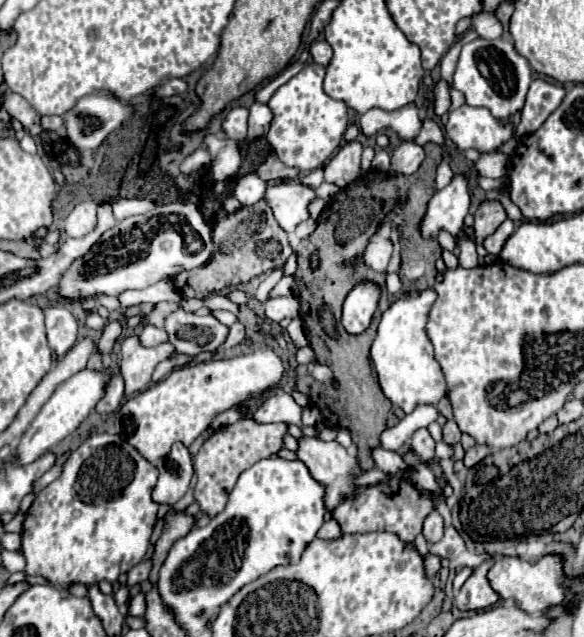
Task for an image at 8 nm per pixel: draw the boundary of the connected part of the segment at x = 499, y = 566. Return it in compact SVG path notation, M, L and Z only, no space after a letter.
M546 555L536 563L528 563L520 557L512 557L508 561L498 561L488 571L488 581L492 589L502 599L516 599L520 607L528 613L542 613L544 609L558 605L564 601L564 573L562 573L562 561L556 555Z

